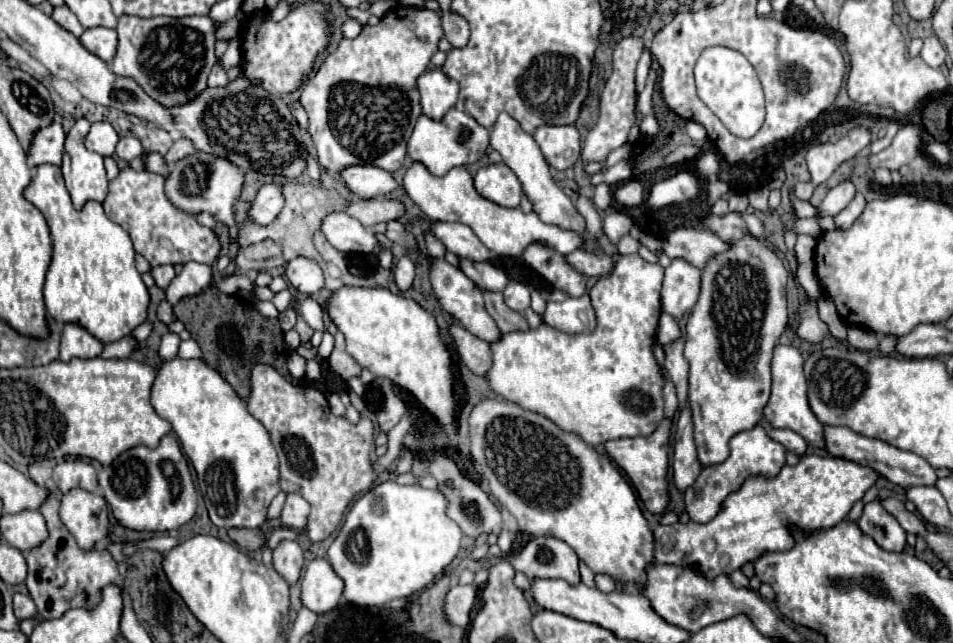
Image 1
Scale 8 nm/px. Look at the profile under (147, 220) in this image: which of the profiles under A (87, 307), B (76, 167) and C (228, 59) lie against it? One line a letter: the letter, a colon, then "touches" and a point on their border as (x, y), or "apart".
A: touches (120, 227)
B: touches (107, 192)
C: apart

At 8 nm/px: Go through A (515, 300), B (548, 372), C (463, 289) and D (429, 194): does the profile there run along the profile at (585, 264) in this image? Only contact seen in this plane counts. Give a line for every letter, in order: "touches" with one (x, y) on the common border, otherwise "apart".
A: apart
B: touches (612, 269)
C: apart
D: touches (574, 250)

